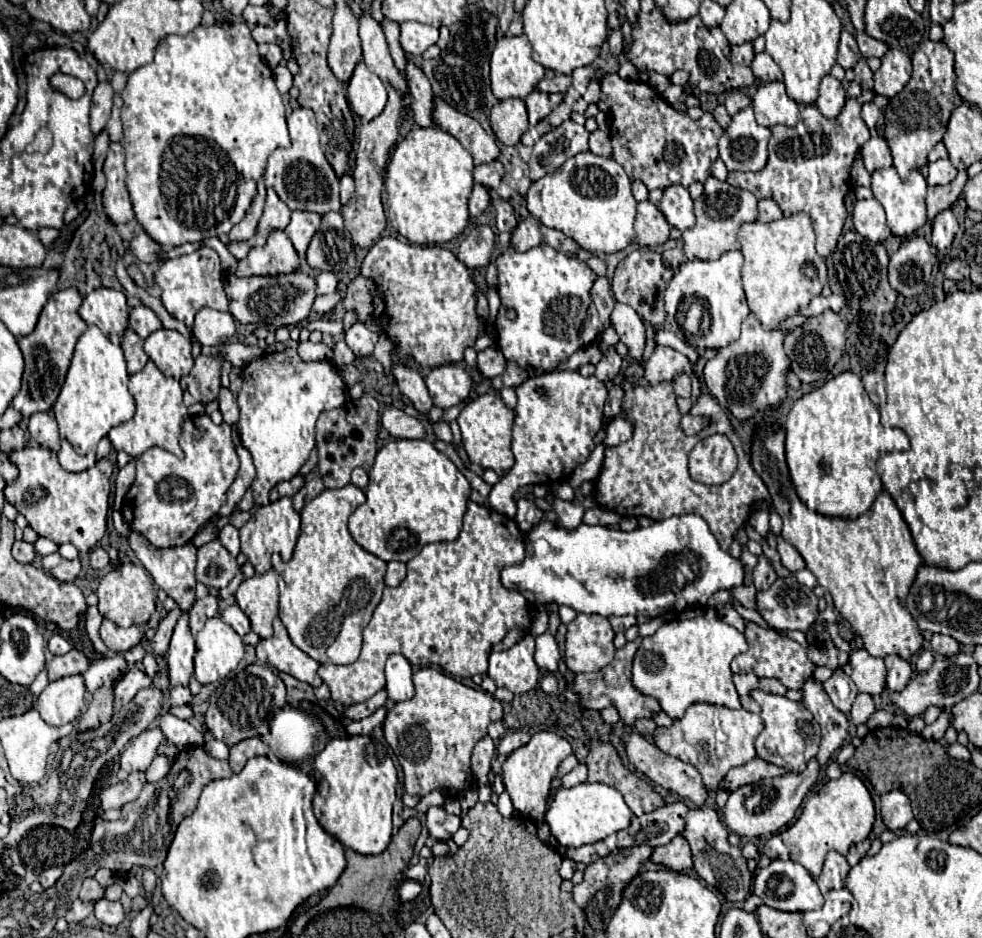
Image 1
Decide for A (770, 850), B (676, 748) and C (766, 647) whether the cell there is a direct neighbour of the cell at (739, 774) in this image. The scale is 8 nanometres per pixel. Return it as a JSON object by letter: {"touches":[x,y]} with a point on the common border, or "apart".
{"A":"apart","B":{"touches":[733,768]},"C":"apart"}

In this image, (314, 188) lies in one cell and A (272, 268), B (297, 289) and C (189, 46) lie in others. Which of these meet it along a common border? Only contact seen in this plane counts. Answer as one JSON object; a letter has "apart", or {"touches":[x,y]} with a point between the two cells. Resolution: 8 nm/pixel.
{"A":"apart","B":"apart","C":{"touches":[279,146]}}

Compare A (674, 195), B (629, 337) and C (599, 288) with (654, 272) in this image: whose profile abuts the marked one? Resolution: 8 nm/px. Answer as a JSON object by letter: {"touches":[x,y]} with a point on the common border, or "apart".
{"A":"apart","B":{"touches":[636,312]},"C":{"touches":[612,291]}}

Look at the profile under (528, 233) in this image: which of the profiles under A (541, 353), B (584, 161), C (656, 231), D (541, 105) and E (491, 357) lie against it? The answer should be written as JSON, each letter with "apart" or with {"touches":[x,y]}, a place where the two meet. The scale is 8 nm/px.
{"A":{"touches":[525,250]},"B":{"touches":[535,218]},"C":"apart","D":"apart","E":"apart"}

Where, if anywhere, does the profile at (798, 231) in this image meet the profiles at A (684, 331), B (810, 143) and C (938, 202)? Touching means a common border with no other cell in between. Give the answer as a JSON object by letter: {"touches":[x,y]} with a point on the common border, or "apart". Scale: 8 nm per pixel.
{"A":{"touches":[741,281]},"B":{"touches":[813,230]},"C":"apart"}

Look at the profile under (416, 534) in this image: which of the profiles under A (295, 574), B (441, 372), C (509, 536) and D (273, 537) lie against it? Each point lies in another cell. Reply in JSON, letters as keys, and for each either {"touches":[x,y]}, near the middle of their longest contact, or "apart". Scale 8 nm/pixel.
{"A":{"touches":[354,538]},"B":"apart","C":{"touches":[444,541]},"D":"apart"}

